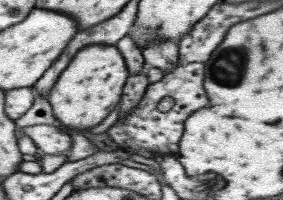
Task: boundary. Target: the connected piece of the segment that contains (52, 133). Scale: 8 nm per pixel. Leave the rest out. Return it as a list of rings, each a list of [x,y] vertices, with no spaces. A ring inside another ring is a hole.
[[[51,126],[22,127],[20,131],[34,142],[34,146],[48,155],[61,155],[69,151],[71,146],[70,135]]]

